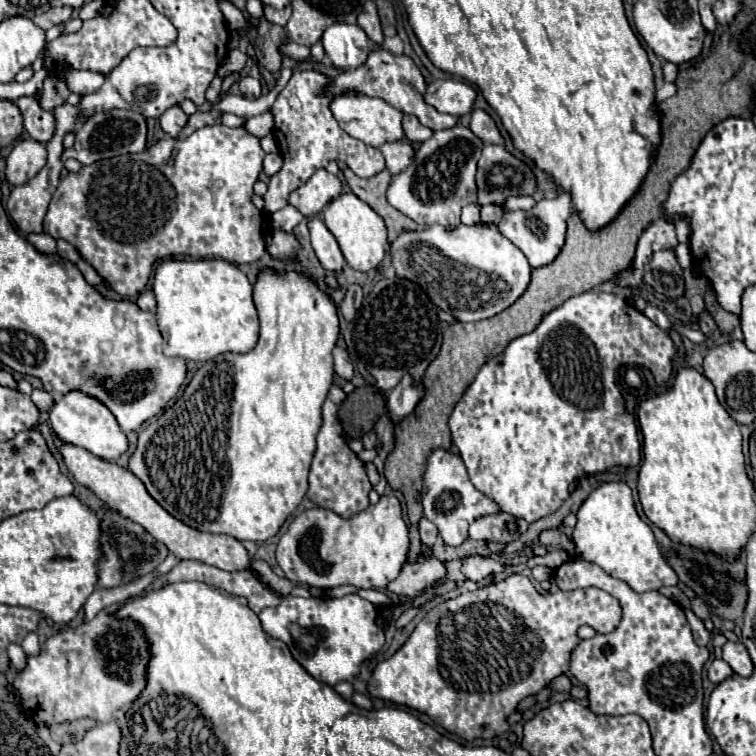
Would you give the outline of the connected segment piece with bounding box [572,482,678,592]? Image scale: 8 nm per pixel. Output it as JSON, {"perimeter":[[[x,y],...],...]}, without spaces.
{"perimeter":[[[626,482],[600,484],[582,502],[576,516],[578,524],[572,540],[576,542],[576,554],[580,558],[596,562],[606,574],[626,582],[634,592],[648,592],[678,584],[676,572],[664,560],[650,526],[640,520],[634,508],[632,490]]]}

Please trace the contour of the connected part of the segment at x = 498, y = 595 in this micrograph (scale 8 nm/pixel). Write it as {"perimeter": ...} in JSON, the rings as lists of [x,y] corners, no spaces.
{"perimeter":[[[512,574],[498,584],[464,592],[434,606],[416,624],[406,644],[374,668],[372,678],[368,680],[368,692],[374,698],[390,700],[428,714],[436,724],[464,740],[494,738],[508,730],[506,718],[516,710],[522,698],[540,692],[552,678],[568,670],[568,658],[576,642],[580,642],[576,634],[580,626],[588,624],[596,628],[596,632],[606,634],[612,632],[618,622],[620,604],[600,588],[540,594],[526,576]]]}

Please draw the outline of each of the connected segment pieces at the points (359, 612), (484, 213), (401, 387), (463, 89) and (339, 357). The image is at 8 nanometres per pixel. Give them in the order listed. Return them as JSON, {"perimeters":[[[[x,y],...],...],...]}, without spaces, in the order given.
{"perimeters":[[[[346,594],[344,598],[284,596],[280,606],[264,608],[258,618],[270,638],[282,640],[294,660],[328,686],[342,680],[352,682],[360,672],[360,664],[384,646],[384,632],[376,626],[376,606],[356,594]]],[[[482,206],[480,208],[480,218],[482,218],[484,224],[496,226],[500,222],[500,218],[502,218],[502,208],[498,208],[498,206]]],[[[402,378],[400,384],[386,396],[386,408],[392,422],[404,420],[416,408],[416,402],[420,402],[420,394],[424,394],[420,384],[412,384],[412,378]]],[[[454,78],[434,80],[428,84],[424,100],[426,104],[434,106],[440,112],[446,112],[452,116],[464,116],[472,112],[476,90],[470,84],[464,84]]],[[[336,346],[332,350],[332,358],[334,358],[334,372],[346,380],[352,380],[354,376],[354,368],[352,368],[352,362],[348,358],[348,352],[340,346]]]]}

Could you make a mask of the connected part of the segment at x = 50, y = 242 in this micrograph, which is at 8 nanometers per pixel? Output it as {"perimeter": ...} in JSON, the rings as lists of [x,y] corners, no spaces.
{"perimeter":[[[42,232],[42,234],[28,234],[26,238],[36,250],[40,250],[44,254],[56,254],[56,240],[52,236]]]}

